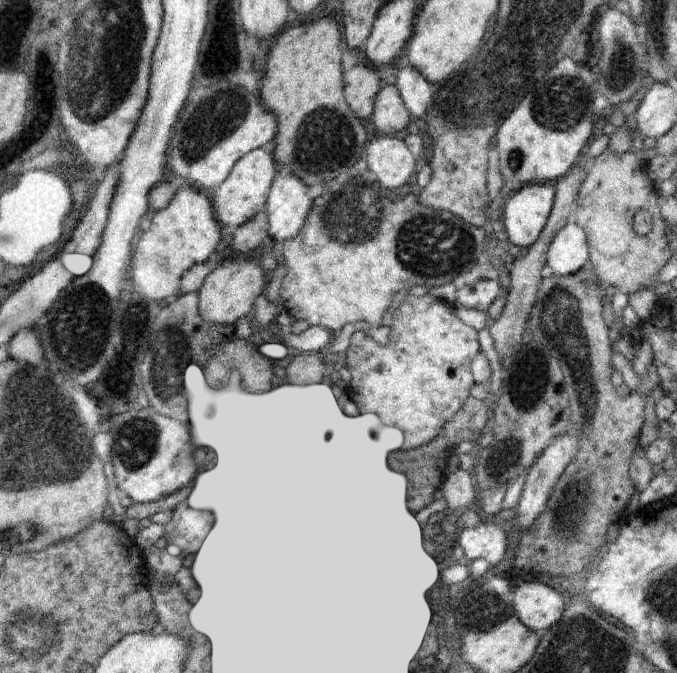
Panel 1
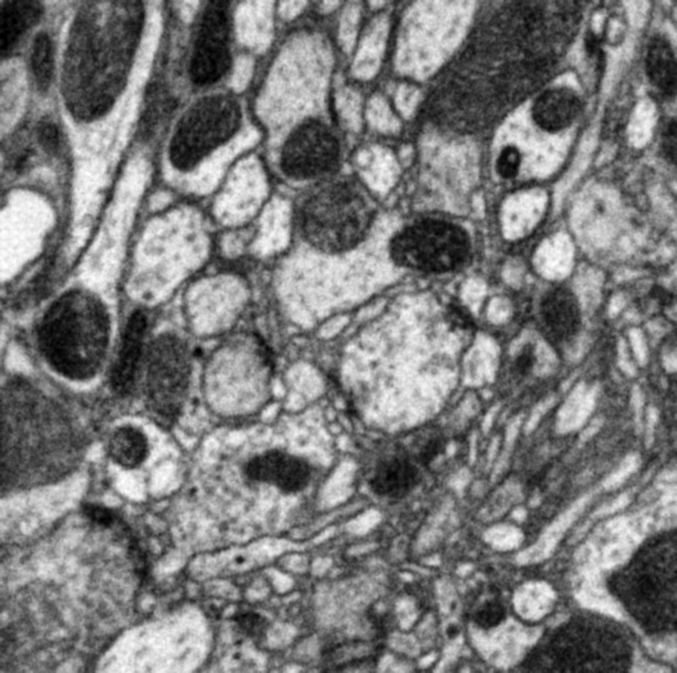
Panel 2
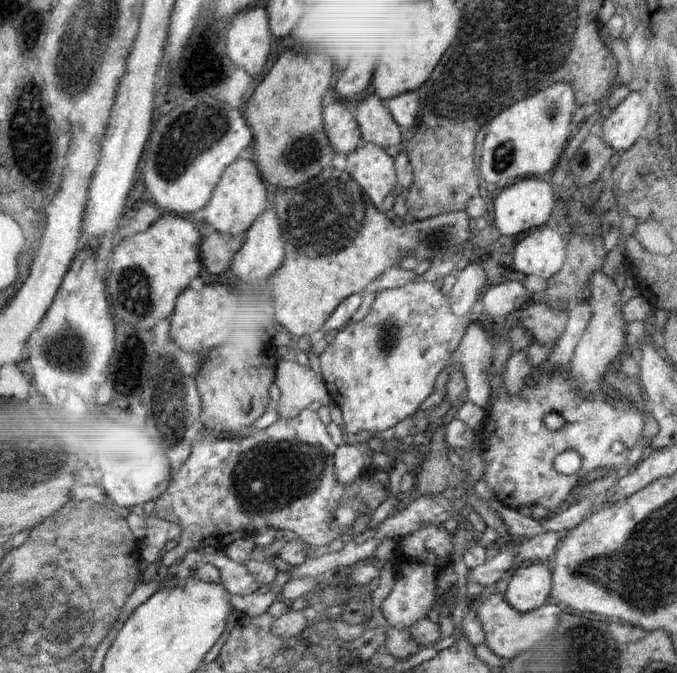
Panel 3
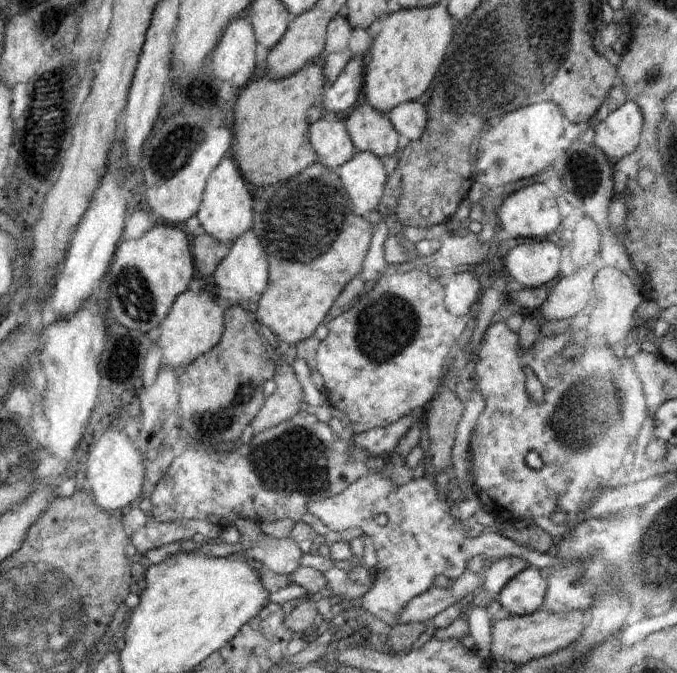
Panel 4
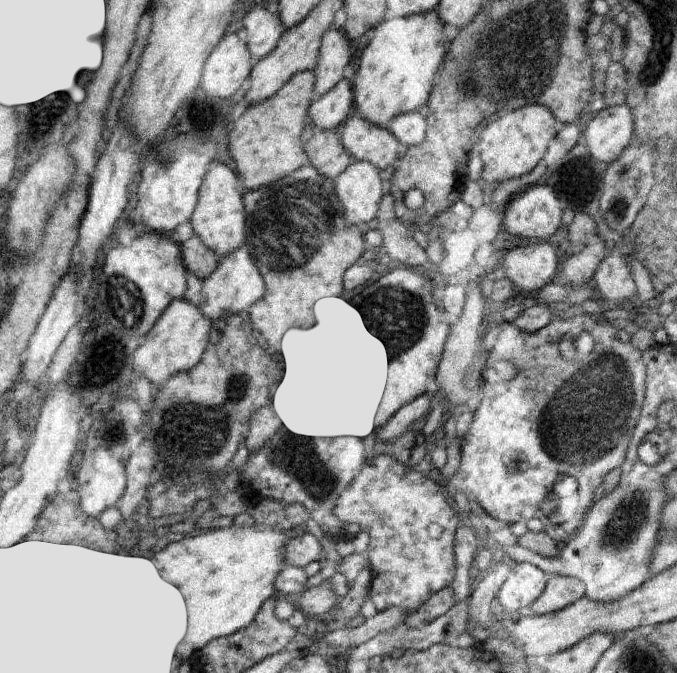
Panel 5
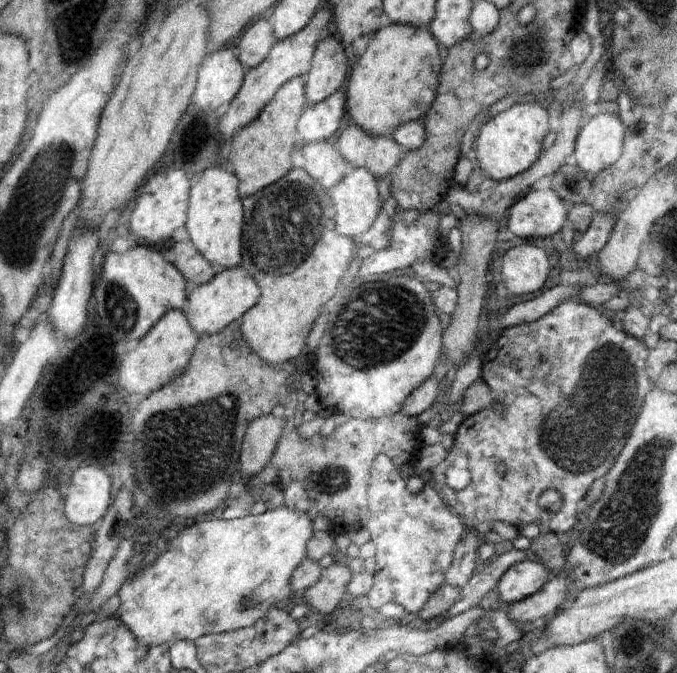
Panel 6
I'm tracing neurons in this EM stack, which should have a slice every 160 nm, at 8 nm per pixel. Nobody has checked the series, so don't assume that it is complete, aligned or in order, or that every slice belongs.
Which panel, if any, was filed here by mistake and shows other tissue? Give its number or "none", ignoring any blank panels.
none

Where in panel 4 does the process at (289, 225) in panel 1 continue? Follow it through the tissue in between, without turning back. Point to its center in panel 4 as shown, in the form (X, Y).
(245, 273)

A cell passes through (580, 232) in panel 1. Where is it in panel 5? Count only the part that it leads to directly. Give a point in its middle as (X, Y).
(531, 268)

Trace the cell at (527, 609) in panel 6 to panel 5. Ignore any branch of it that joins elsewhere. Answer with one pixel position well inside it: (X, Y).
(561, 592)

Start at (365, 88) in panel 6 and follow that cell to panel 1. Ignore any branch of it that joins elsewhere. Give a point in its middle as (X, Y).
(449, 28)

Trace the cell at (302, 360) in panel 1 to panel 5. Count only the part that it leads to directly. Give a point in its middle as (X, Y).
(266, 422)

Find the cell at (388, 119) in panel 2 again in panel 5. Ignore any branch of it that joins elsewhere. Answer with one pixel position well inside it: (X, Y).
(367, 142)

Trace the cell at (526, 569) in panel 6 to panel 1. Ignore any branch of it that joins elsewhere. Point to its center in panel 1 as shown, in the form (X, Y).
(539, 607)

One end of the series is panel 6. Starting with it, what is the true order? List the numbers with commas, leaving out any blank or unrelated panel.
6, 5, 4, 3, 2, 1

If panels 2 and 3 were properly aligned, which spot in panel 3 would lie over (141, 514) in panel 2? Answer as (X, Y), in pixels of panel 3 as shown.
(143, 513)

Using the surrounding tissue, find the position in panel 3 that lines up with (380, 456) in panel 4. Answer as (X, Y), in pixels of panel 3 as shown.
(371, 456)

